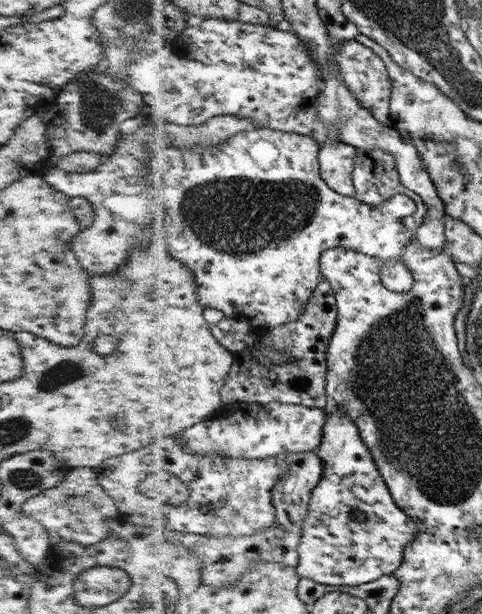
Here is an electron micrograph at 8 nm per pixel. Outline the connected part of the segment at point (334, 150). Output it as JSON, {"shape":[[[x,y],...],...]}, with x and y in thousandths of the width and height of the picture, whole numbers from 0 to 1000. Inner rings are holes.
{"shape":[[[680,228],[664,244],[664,283],[676,296],[710,318],[739,321],[734,293],[737,261],[743,239]]]}

